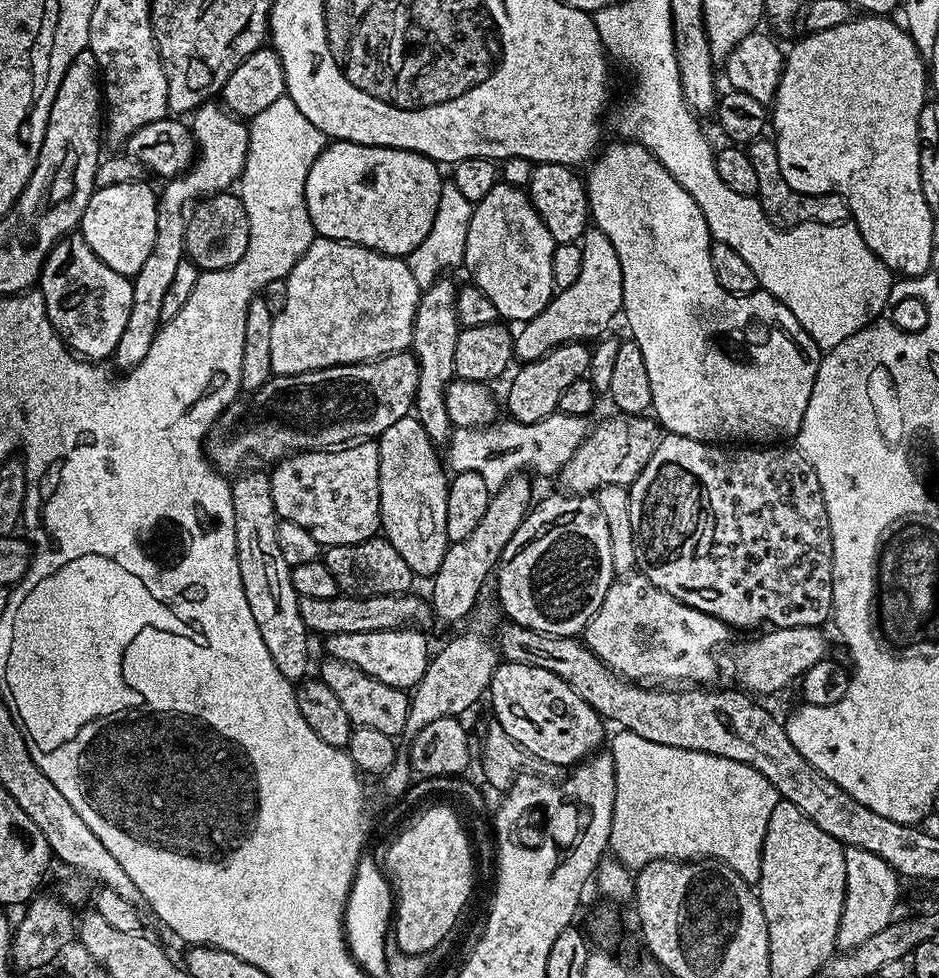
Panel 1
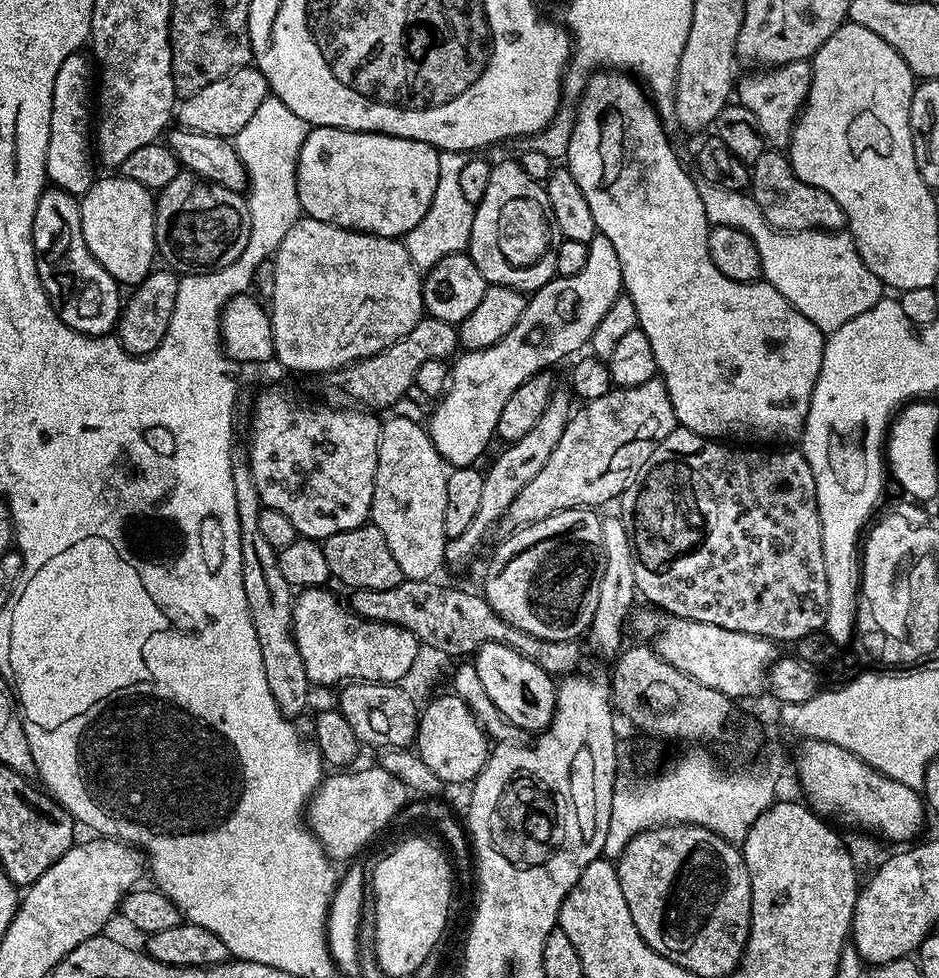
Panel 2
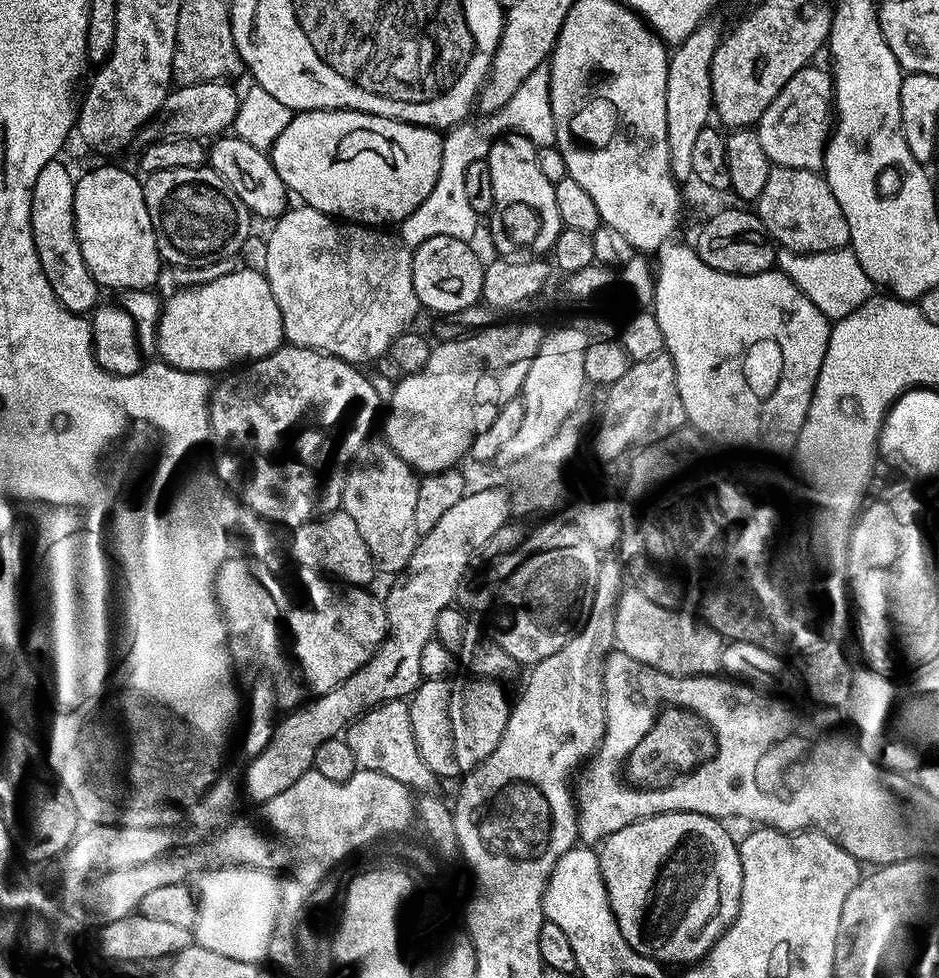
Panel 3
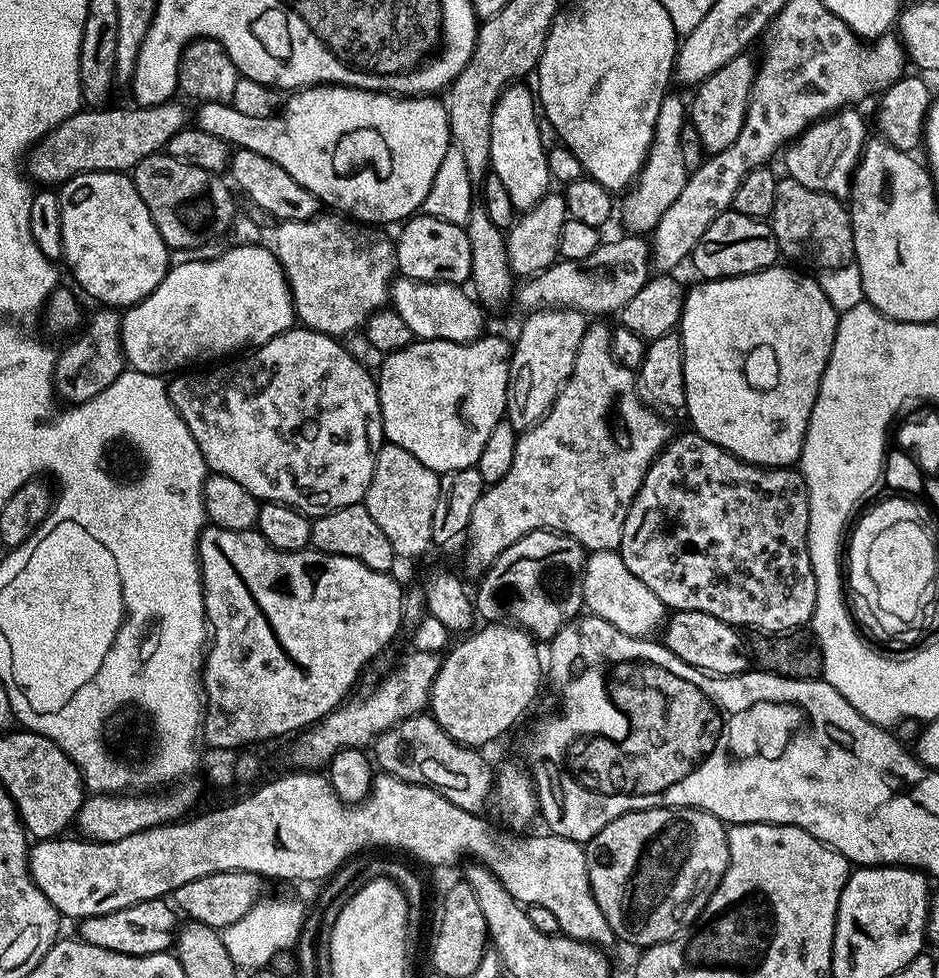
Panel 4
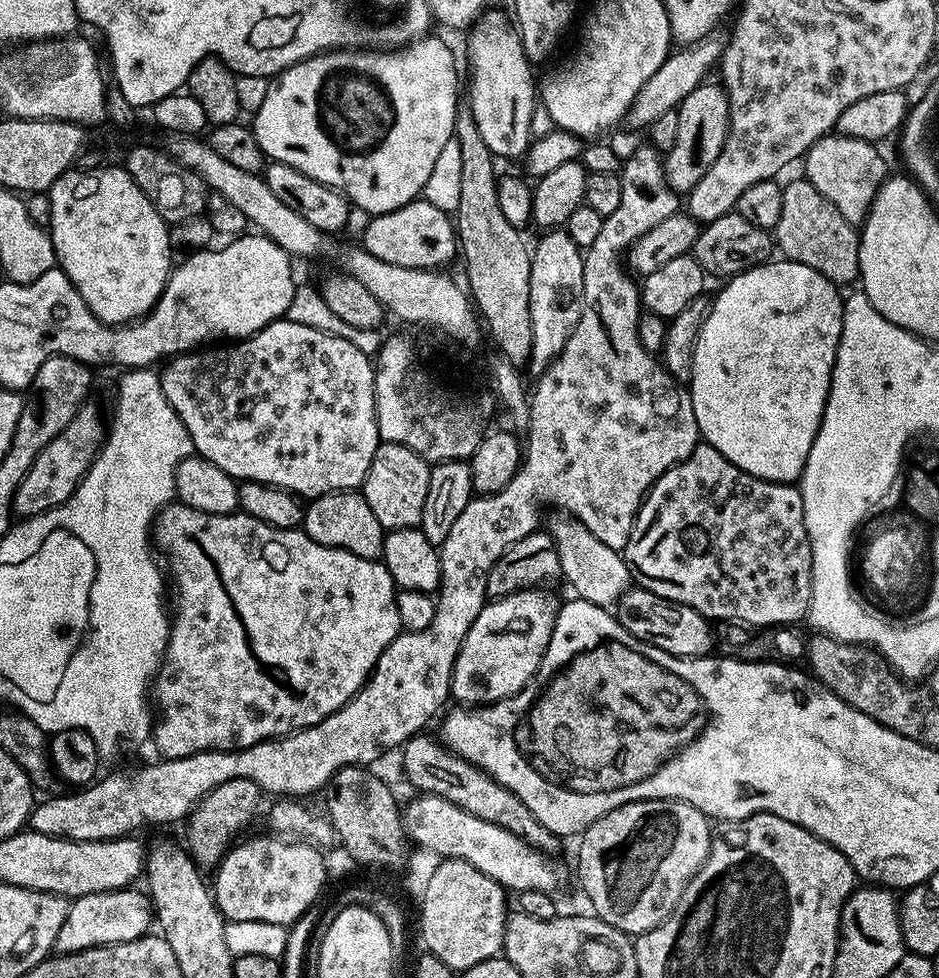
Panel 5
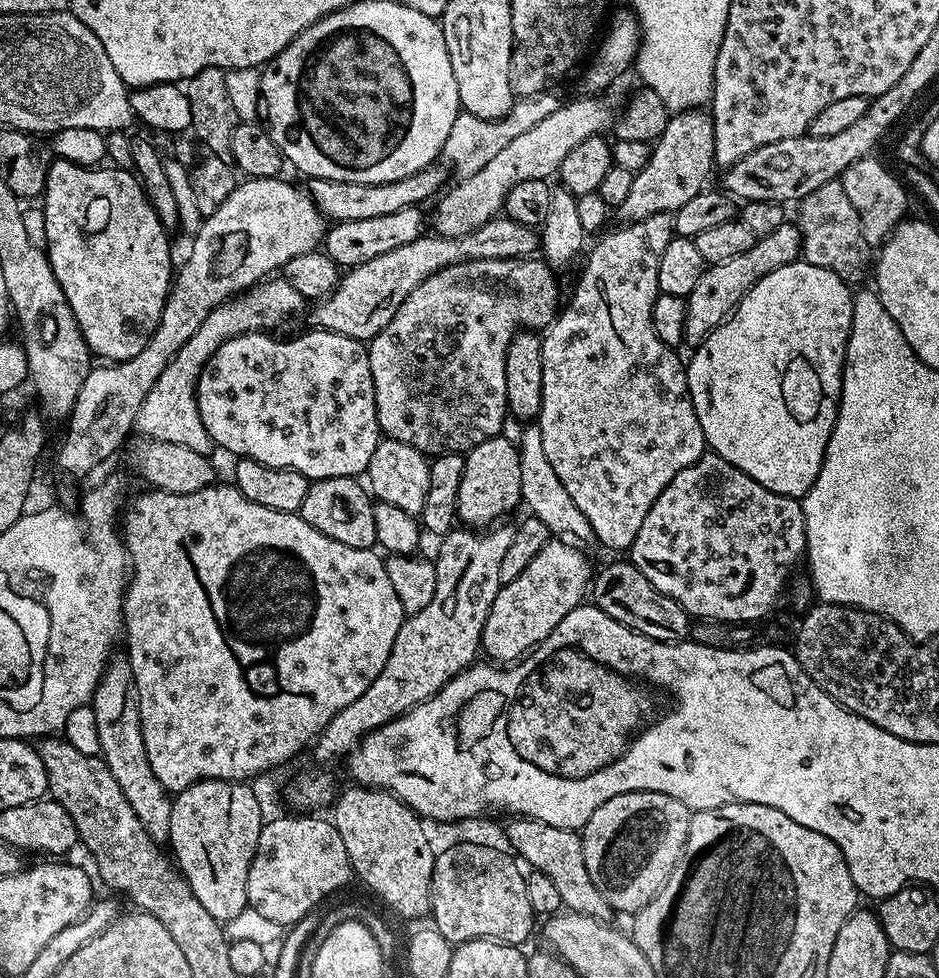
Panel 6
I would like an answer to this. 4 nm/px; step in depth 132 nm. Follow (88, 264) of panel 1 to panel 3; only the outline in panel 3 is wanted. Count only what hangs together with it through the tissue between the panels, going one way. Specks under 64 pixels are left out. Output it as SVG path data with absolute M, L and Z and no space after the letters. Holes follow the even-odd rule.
M57 158L42 166L38 178L34 182L32 201L30 202L30 226L34 238L34 250L38 250L38 262L42 262L42 270L46 274L46 282L50 282L50 290L66 306L66 310L88 314L95 309L101 299L102 292L96 279L86 266L86 258L82 258L82 250L76 233L74 218L74 190L77 177Z

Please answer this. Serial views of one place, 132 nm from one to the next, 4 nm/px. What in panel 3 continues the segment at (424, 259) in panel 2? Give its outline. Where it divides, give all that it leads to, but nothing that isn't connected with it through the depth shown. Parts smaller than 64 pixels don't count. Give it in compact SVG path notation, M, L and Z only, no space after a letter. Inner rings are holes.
M508 108L483 115L480 119L469 118L463 124L455 124L443 133L442 166L438 170L438 182L434 182L434 190L426 194L426 198L405 220L398 225L400 241L407 248L417 248L426 238L458 238L459 240L475 241L476 211L466 199L466 170L473 162L487 160L492 143L508 133Z

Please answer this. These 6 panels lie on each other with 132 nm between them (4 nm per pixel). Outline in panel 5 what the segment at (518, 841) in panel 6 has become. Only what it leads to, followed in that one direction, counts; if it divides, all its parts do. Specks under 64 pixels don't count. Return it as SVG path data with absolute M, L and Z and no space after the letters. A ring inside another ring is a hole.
M428 734L412 736L402 746L404 752L404 776L420 794L441 796L454 806L474 814L474 818L482 818L482 822L494 822L494 826L502 826L510 830L522 842L534 846L539 852L556 854L562 844L561 837L555 836L534 814L530 814L530 806L522 802L506 786L502 786L493 776L486 774L478 766L466 762L457 752L444 747L439 739L431 740Z

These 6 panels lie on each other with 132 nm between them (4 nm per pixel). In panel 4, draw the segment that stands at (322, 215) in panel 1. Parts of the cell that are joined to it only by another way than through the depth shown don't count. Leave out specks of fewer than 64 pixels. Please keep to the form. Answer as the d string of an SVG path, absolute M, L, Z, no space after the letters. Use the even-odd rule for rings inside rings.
M315 84L312 88L293 91L282 107L271 116L242 114L231 103L206 100L194 112L195 127L222 138L233 149L245 148L278 162L294 182L314 194L321 205L357 222L397 220L403 222L423 205L434 174L446 158L452 135L448 129L448 110L435 95L393 96L390 92L371 92L348 88L345 84Z

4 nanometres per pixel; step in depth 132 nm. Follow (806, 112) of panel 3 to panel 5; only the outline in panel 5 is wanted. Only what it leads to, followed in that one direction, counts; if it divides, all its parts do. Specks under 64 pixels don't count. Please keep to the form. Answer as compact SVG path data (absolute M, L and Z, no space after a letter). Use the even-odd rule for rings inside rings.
M839 134L823 136L802 158L803 175L834 206L838 206L838 214L846 218L846 222L860 226L868 215L868 207L874 202L876 192L886 179L884 160L880 157L881 149L877 145Z

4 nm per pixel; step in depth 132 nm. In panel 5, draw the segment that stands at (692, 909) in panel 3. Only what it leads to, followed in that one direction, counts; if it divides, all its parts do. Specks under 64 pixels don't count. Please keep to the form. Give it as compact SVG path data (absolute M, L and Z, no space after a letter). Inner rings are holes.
M639 800L598 818L579 837L580 861L576 864L580 884L592 903L591 911L630 938L654 930L672 913L690 878L706 862L714 839L711 826L709 817L681 800Z

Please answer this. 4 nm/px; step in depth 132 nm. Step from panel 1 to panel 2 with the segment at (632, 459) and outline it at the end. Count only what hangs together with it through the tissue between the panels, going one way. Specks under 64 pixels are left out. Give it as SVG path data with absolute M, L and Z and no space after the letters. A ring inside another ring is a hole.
M660 378L642 382L640 386L613 387L612 391L602 394L602 398L587 401L577 412L575 409L569 415L566 430L562 430L558 446L554 446L550 458L546 458L546 466L542 466L542 470L538 470L538 474L534 474L534 478L526 482L526 486L522 486L518 498L510 502L508 513L502 517L498 525L499 531L511 534L518 528L524 528L527 524L533 524L542 518L550 518L550 514L567 508L587 508L604 504L607 500L615 501L624 495L624 489L630 483L627 475L624 477L616 473L616 455L631 444L655 445L666 439L677 426L678 421L674 414L674 406L670 402L670 394Z

